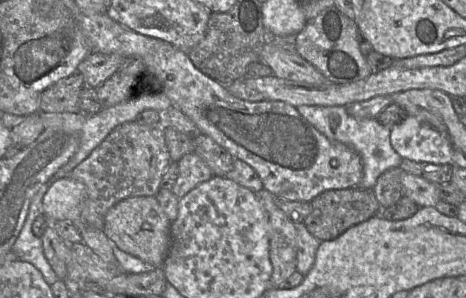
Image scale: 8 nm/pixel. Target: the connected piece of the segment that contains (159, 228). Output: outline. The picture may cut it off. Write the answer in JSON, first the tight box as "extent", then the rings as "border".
{"extent":[103,196,171,268],"border":[[[155,196],[129,197],[108,210],[103,230],[120,250],[161,268],[170,249],[171,222]]]}

